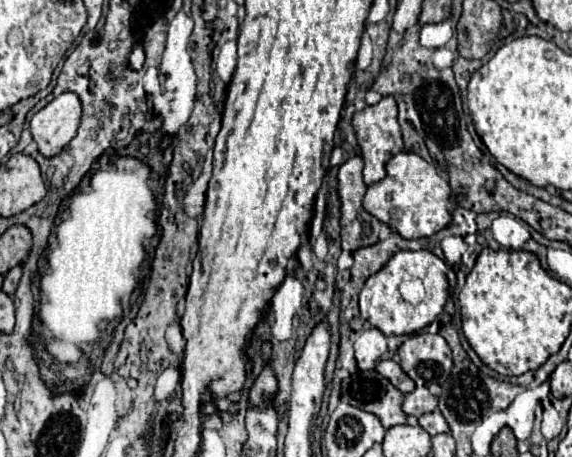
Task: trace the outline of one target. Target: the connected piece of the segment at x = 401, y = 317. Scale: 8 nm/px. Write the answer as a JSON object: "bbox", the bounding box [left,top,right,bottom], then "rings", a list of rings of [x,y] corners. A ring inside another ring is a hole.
{"bbox":[360,251,448,335],"rings":[[[398,251],[390,257],[390,261],[374,273],[362,287],[360,293],[360,313],[362,317],[380,329],[384,335],[408,335],[430,325],[444,309],[448,301],[448,279],[446,279],[446,263],[438,259],[430,251]],[[404,279],[422,279],[426,287],[426,299],[418,305],[404,303],[398,293],[398,283]]]}

